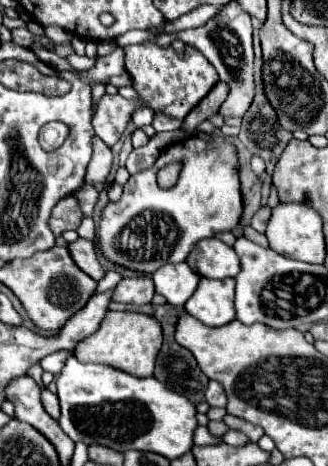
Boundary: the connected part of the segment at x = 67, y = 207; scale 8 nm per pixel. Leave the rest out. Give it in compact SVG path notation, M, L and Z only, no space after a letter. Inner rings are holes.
M66 196L52 208L52 214L48 218L48 228L52 228L54 236L60 236L64 230L76 230L80 220L82 220L82 212L78 208L76 198Z

